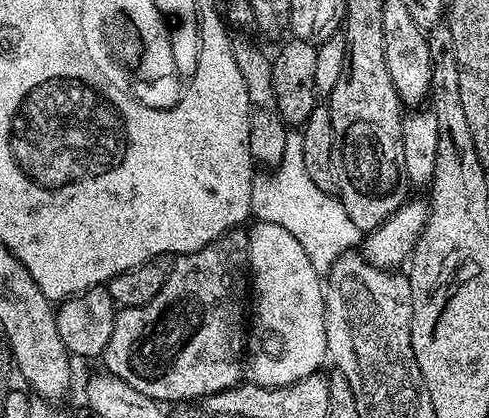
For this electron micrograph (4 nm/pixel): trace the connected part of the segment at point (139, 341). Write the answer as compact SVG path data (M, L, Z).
M244 227L224 232L215 242L199 250L178 255L167 282L163 282L163 290L159 290L151 302L118 311L115 330L111 330L111 342L107 342L103 353L104 371L118 376L158 402L197 402L242 383L243 357L247 352L247 293L250 288L249 234Z

